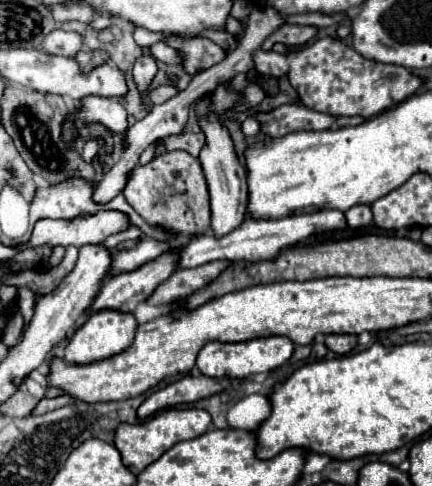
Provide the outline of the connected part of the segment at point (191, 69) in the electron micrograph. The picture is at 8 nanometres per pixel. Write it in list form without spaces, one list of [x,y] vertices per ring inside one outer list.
[[[169,37],[165,41],[185,55],[183,65],[185,65],[187,73],[191,73],[191,75],[197,75],[199,71],[209,69],[209,65],[215,65],[217,61],[221,61],[221,57],[225,57],[225,51],[219,45],[215,45],[213,41],[203,39],[203,37],[195,37],[195,39],[187,39],[187,41],[183,41],[179,37]]]

